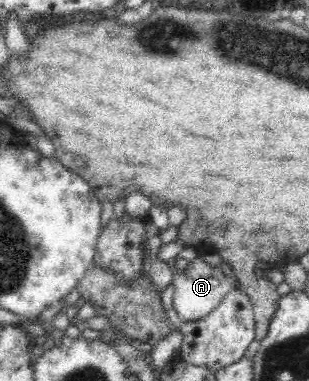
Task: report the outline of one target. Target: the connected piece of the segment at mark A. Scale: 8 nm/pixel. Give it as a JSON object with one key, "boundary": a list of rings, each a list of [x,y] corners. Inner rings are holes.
{"boundary":[[[199,255],[193,261],[181,264],[181,272],[172,277],[172,285],[175,288],[172,305],[179,318],[185,322],[204,318],[233,290],[232,282],[223,274],[221,267],[209,266]]]}

